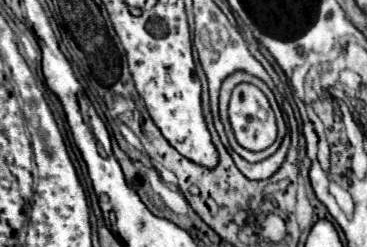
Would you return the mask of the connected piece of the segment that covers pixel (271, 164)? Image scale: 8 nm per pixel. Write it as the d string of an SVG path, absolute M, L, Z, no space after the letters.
M287 134L282 141L280 150L278 150L276 154L272 154L270 158L266 158L266 160L262 160L262 162L256 162L256 164L246 162L244 158L240 158L240 156L238 156L236 152L232 152L232 150L230 150L230 156L234 158L234 162L236 162L238 170L240 170L246 178L250 178L250 180L264 180L264 178L270 178L270 176L272 176L272 174L282 166L282 162L284 162L284 158L286 158L290 142L290 135Z

